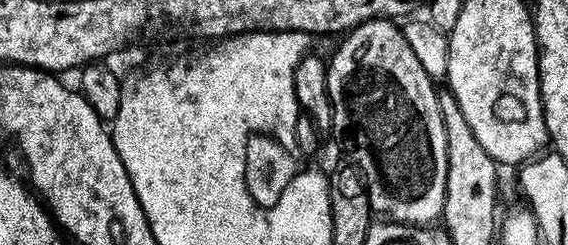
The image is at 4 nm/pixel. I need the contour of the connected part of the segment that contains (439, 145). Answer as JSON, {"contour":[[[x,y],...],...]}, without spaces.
{"contour":[[[393,20],[365,21],[363,25],[357,25],[355,29],[350,30],[339,41],[342,42],[339,43],[338,50],[332,55],[329,54],[326,66],[328,95],[332,103],[332,129],[333,132],[338,132],[338,141],[342,144],[343,151],[355,161],[351,162],[357,166],[365,180],[366,193],[370,196],[371,210],[394,223],[433,226],[442,216],[446,198],[446,180],[448,179],[448,143],[444,139],[444,119],[440,115],[439,90],[434,89],[435,82],[428,75],[428,71],[424,71],[424,67],[420,67],[420,59],[416,59],[412,47],[408,47],[408,39],[404,39],[401,28]]]}

